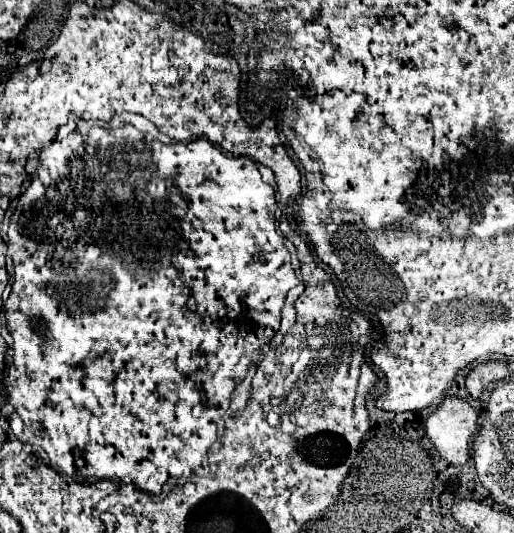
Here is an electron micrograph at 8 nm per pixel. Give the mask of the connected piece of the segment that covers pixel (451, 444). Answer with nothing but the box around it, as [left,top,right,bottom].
[425,395,479,465]

